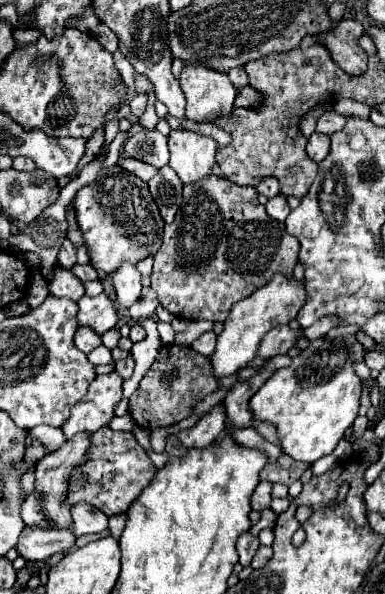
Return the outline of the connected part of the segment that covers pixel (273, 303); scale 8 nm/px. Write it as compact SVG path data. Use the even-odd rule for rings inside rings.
M275 275L267 285L257 289L253 295L237 301L233 305L229 317L225 319L225 329L217 337L217 347L215 347L215 353L211 355L215 379L229 377L229 375L241 371L243 367L247 367L249 361L253 361L257 357L257 349L259 349L259 343L265 337L265 333L269 329L273 329L275 325L289 323L291 319L295 319L295 315L303 307L303 301L305 301L305 283L297 281L293 277L287 279L283 275Z

